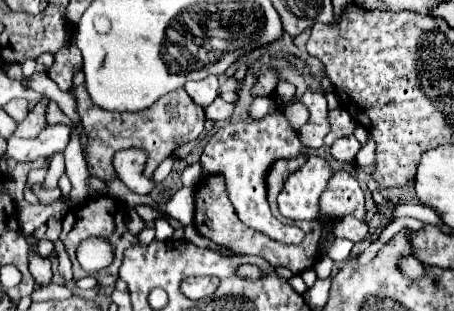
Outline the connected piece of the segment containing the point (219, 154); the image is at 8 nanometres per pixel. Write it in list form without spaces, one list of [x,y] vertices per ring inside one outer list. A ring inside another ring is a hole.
[[[272,106],[268,116],[262,118],[256,124],[250,124],[248,129],[220,129],[206,144],[202,156],[200,156],[200,166],[202,166],[202,176],[222,176],[226,182],[226,192],[230,202],[234,204],[234,210],[238,218],[270,236],[272,240],[284,242],[284,244],[298,244],[304,238],[304,232],[300,232],[298,226],[286,226],[280,220],[276,220],[270,212],[268,200],[266,200],[266,176],[272,168],[274,162],[278,160],[290,160],[296,156],[310,156],[304,148],[304,144],[298,138],[298,132],[292,128],[292,124],[286,120],[282,110],[278,106]]]

